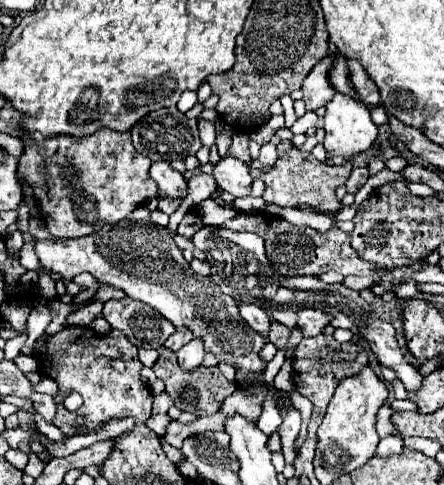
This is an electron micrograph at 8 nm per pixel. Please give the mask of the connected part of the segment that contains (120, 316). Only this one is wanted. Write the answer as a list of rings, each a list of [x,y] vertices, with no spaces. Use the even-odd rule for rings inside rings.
[[[131,298],[107,300],[101,314],[111,328],[123,332],[131,344],[143,348],[159,348],[175,332],[175,326],[157,310]]]

